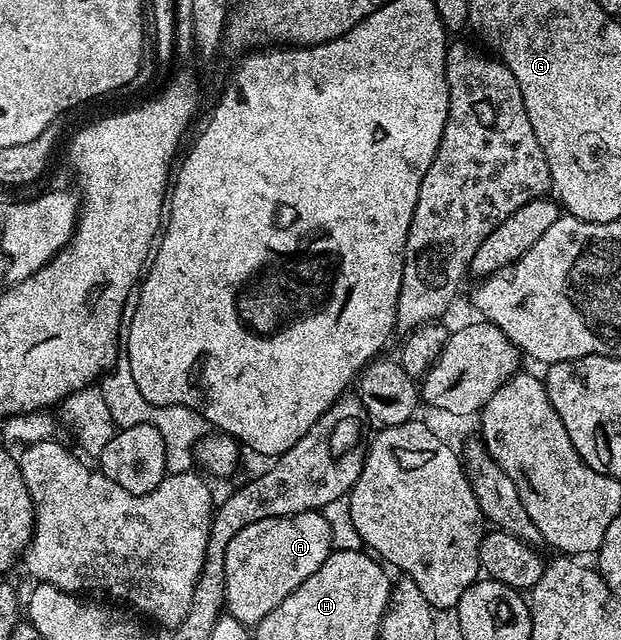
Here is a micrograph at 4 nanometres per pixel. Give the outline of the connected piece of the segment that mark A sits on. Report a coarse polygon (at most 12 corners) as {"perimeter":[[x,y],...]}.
{"perimeter":[[319,510],[245,526],[226,611],[259,624],[332,551]]}

